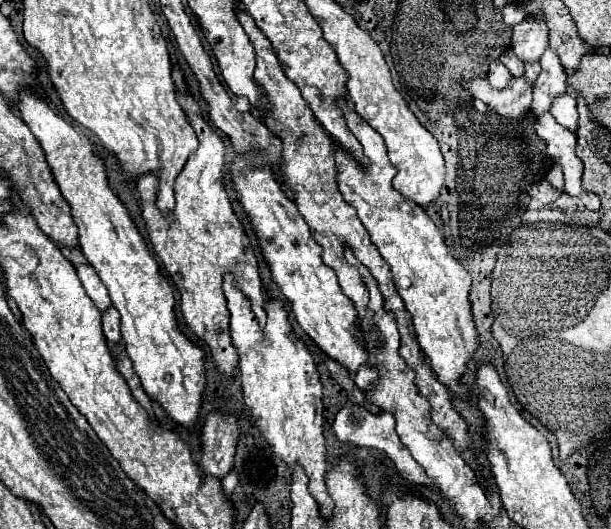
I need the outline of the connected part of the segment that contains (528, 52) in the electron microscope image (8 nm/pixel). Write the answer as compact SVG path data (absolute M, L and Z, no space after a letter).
M525 18L521 24L513 28L513 42L511 50L523 62L537 62L541 60L543 52L547 50L547 28L543 18Z

